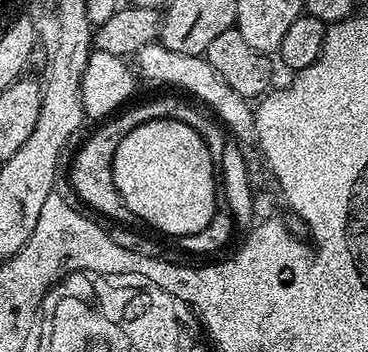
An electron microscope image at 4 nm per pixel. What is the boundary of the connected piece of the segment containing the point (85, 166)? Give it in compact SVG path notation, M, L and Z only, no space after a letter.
M153 99L150 103L139 104L138 107L126 106L116 117L106 118L98 126L102 127L94 135L86 137L85 144L73 155L73 164L69 167L69 183L73 186L74 193L90 207L90 209L88 208L90 212L98 211L99 214L106 215L109 219L126 218L125 202L123 197L119 197L119 189L115 189L113 180L115 149L119 145L119 141L123 141L123 137L127 137L127 133L131 133L131 129L152 119L178 119L184 123L200 124L201 115L196 111L198 108L196 106L188 107L184 103L186 100L181 99Z

